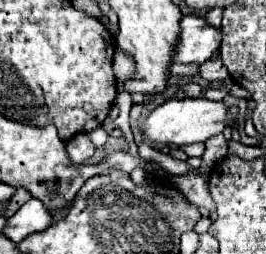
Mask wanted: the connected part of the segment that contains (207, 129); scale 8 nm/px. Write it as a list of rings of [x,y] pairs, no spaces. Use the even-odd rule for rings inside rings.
[[[184,98],[184,100],[166,100],[158,108],[154,108],[142,122],[142,136],[158,144],[172,144],[172,146],[186,146],[194,142],[206,142],[210,136],[224,130],[228,124],[226,106],[222,102],[212,102],[208,98]]]

